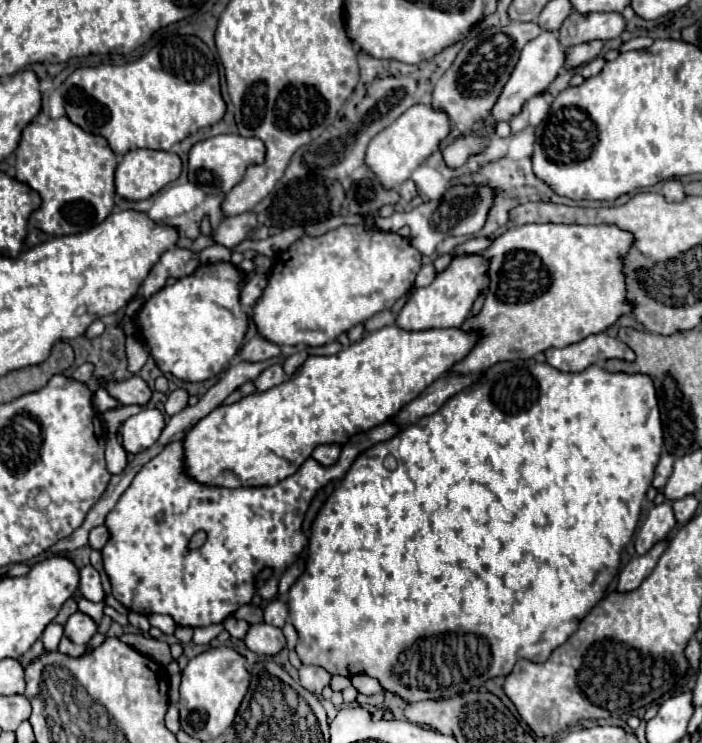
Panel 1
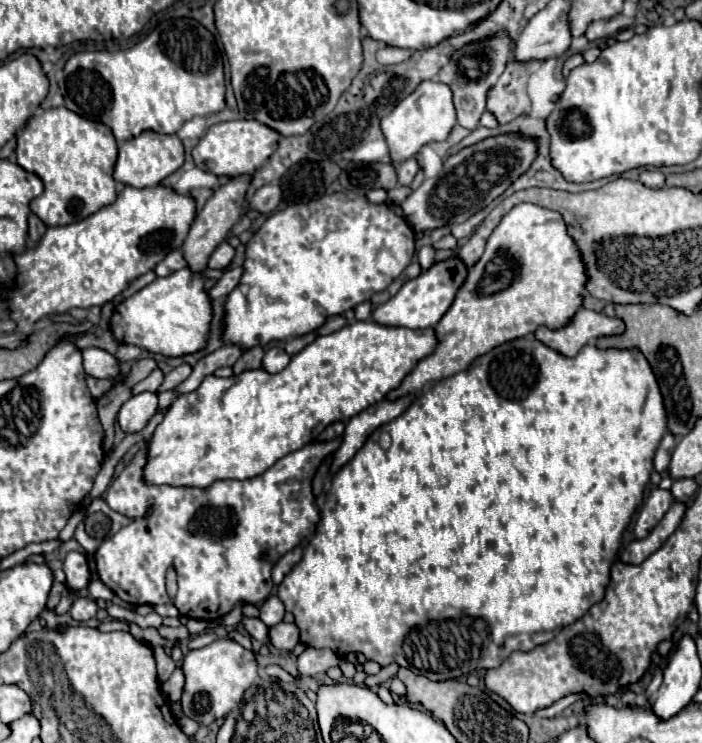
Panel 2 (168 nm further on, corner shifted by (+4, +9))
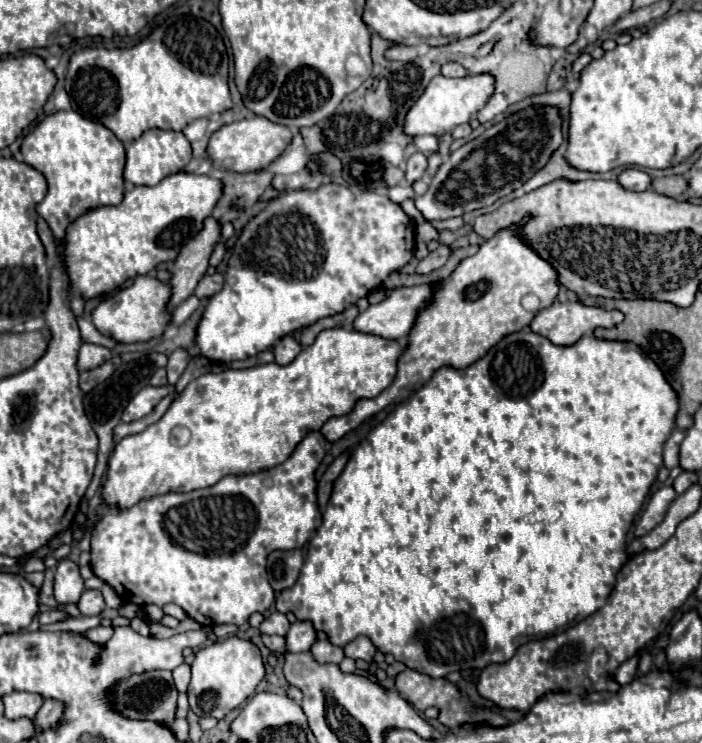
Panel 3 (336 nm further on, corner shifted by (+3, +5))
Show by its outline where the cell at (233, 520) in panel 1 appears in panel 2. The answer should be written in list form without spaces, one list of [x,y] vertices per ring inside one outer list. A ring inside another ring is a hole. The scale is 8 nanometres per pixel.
[[[331,440],[331,442],[309,442],[309,444],[305,444],[301,450],[287,454],[285,458],[281,458],[281,460],[275,462],[269,470],[265,470],[263,474],[259,474],[259,476],[255,476],[255,478],[249,478],[249,480],[217,480],[217,482],[213,482],[209,488],[175,488],[175,486],[149,486],[149,484],[145,484],[145,482],[143,482],[143,476],[141,476],[141,474],[143,474],[143,464],[145,464],[145,450],[139,450],[137,456],[133,458],[133,462],[131,462],[131,464],[111,482],[111,486],[107,488],[107,504],[109,504],[115,512],[119,512],[119,514],[123,514],[123,516],[129,516],[129,518],[135,518],[135,522],[131,522],[129,526],[121,528],[115,536],[111,536],[109,540],[105,540],[105,542],[97,548],[97,552],[95,552],[95,562],[97,562],[97,574],[99,574],[99,578],[103,580],[103,584],[105,584],[107,588],[111,588],[119,598],[123,598],[123,600],[129,602],[129,604],[135,604],[135,606],[139,606],[139,604],[153,604],[153,606],[157,606],[157,604],[169,604],[169,602],[173,602],[173,604],[179,608],[179,612],[181,612],[183,616],[187,616],[187,618],[197,618],[197,620],[207,620],[207,622],[209,622],[209,620],[219,620],[219,618],[223,618],[223,616],[225,616],[227,612],[231,612],[231,610],[235,608],[235,604],[239,604],[239,602],[247,602],[247,604],[261,604],[261,602],[265,602],[265,600],[269,598],[271,590],[273,590],[271,568],[273,568],[275,560],[277,560],[279,556],[283,556],[285,552],[289,552],[291,548],[299,546],[299,542],[301,542],[303,538],[313,536],[313,532],[315,532],[315,528],[317,528],[317,522],[319,522],[319,508],[315,508],[315,496],[313,496],[311,480],[313,480],[313,474],[315,474],[317,466],[321,464],[321,460],[323,460],[327,454],[335,452],[337,446],[339,446],[339,440]],[[149,506],[153,508],[151,518],[143,518]],[[169,566],[175,568],[175,572],[177,572],[177,586],[179,586],[177,596],[175,596],[173,600],[171,600],[171,598],[167,596],[167,592],[165,592],[165,574],[167,574]]]

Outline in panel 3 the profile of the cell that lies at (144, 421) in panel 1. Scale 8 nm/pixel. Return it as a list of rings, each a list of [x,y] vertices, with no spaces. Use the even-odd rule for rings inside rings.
[[[144,386],[126,406],[124,414],[122,414],[122,422],[134,422],[140,420],[142,416],[150,414],[154,410],[154,406],[172,390],[172,386],[162,386],[162,388],[154,388],[154,386]]]

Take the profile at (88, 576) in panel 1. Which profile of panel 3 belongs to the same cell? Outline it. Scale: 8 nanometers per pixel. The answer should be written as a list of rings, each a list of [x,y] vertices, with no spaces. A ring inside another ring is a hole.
[[[64,558],[58,562],[56,568],[56,582],[54,582],[54,596],[60,604],[64,602],[78,602],[78,598],[84,592],[84,580],[80,576],[78,564],[70,558]]]

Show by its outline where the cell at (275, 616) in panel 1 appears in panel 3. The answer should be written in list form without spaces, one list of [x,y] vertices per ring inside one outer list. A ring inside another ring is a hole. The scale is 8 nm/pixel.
[[[272,612],[262,624],[260,624],[260,632],[262,634],[278,634],[278,636],[286,636],[290,628],[290,622],[284,614],[280,612]]]

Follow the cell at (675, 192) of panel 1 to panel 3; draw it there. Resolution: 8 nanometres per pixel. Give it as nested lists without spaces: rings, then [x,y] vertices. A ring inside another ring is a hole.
[[[636,168],[624,170],[624,172],[618,176],[618,182],[620,182],[626,190],[634,190],[634,192],[644,192],[644,190],[650,190],[650,188],[652,188],[652,178],[650,178],[646,172],[636,170]]]

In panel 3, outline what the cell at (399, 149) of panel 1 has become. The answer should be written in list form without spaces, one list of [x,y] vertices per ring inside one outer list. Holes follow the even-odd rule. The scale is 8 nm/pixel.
[[[478,74],[478,76],[466,76],[466,78],[444,78],[436,76],[430,80],[426,86],[424,94],[412,104],[408,110],[402,130],[404,134],[418,138],[418,136],[442,136],[446,132],[452,132],[456,126],[468,122],[490,98],[494,92],[494,82],[488,74]]]

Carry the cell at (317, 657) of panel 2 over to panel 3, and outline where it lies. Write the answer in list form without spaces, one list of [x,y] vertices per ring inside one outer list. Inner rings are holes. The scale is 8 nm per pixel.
[[[328,640],[316,642],[310,648],[310,652],[312,652],[314,660],[320,662],[320,664],[340,664],[342,658],[344,658],[344,650],[338,648],[338,646],[332,646]]]

